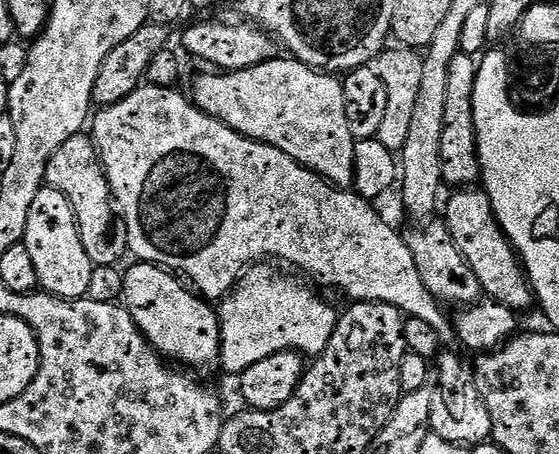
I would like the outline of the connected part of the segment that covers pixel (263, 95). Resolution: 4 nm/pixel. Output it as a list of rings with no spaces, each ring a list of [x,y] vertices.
[[[276,57],[244,71],[207,73],[211,75],[203,75],[195,83],[193,102],[199,110],[219,119],[238,135],[245,135],[258,143],[268,143],[270,147],[281,149],[281,153],[293,157],[301,166],[308,167],[327,182],[340,189],[350,188],[355,178],[357,140],[349,129],[350,117],[347,116],[348,101],[343,92],[344,84],[334,74],[317,71],[297,58],[286,58]]]

